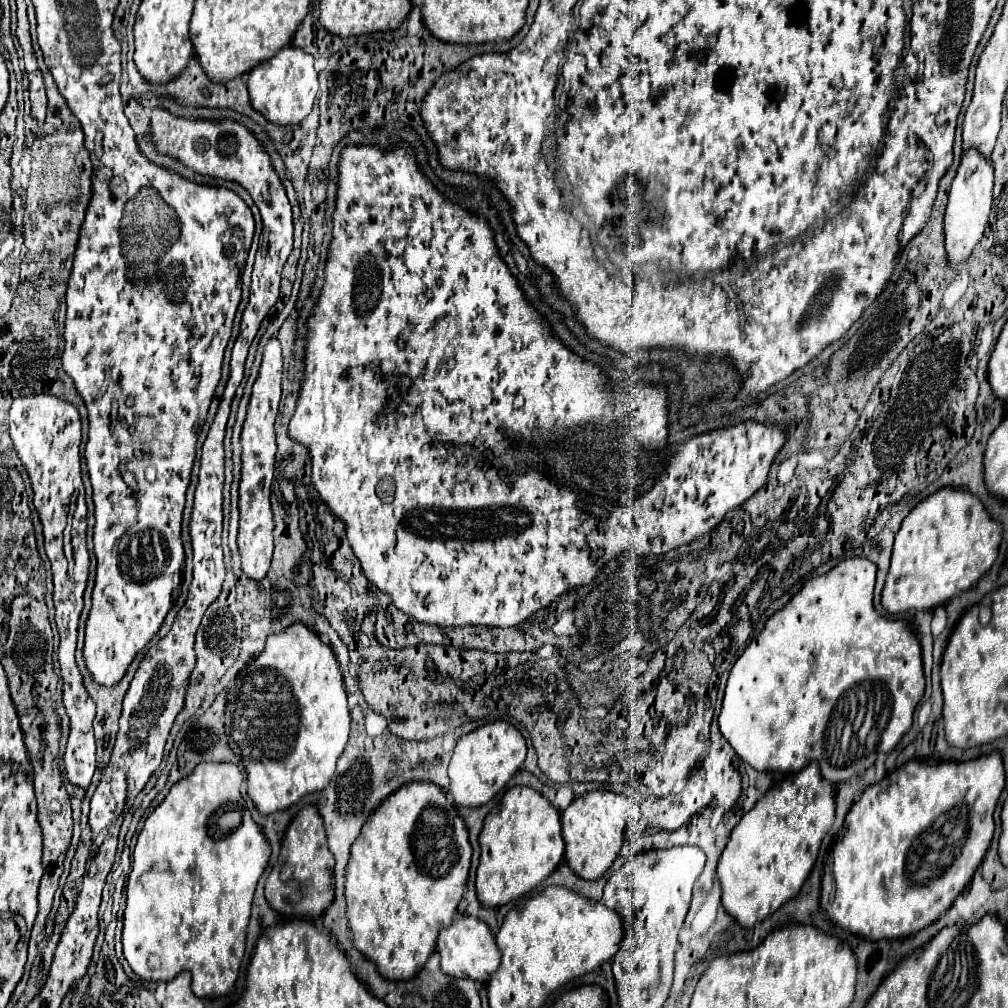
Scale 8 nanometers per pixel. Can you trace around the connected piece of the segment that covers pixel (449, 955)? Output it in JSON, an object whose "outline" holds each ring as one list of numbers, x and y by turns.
{"outline":[[460,915,452,921,450,927,442,929,438,935,436,949,440,953,440,967,450,977,486,983,490,979,490,975,500,965,500,951,496,947,494,935,490,933,488,925,476,917,470,917,470,915]]}

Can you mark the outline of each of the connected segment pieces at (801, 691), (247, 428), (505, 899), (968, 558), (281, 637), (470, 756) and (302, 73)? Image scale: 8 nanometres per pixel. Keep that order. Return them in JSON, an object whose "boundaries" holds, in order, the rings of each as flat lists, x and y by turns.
{"boundaries":[[[852,557,840,561,832,571,826,575,812,577,810,581,804,583,800,593,792,597,792,601,776,611,768,621,762,633,752,639,752,643,744,649,744,653,738,657,734,663,722,709,720,709,720,731,726,737,726,741,732,745,732,749,740,755,740,759,748,765,752,765,756,771,784,771,784,773,796,773,808,765,808,761,818,761,820,773,826,781,832,783,844,783,850,781,852,777,860,775,868,767,876,763,876,757,880,753,890,753,896,743,902,739,902,735,910,729,914,709,920,703,924,695,924,669,922,669,922,651,920,651,920,641,918,637,908,629,904,621,892,621,876,613,872,605,872,593,874,593,874,581,876,581,876,565,864,557]],[[264,351,260,375,254,383,252,397,248,403,248,415,242,429,242,481,240,481,240,529,238,549,242,555,242,571,250,579,264,579,270,569,274,551,274,517,270,509,270,487,274,479,274,455,276,455,276,433,274,419,280,403,280,381,282,381,282,351]],[[512,787,484,819,480,833,480,865,476,871,476,893,484,907,500,907,534,891,560,863,564,839,560,811,532,787]],[[944,487,926,497,902,521,896,535,890,571,882,589,884,611,904,613,946,605,992,567,1000,541,1002,525,990,519,980,499,972,493]],[[294,623,294,625,290,625,288,629,284,629,280,633,268,635,264,651,254,661,250,661,238,673,236,681,230,685,228,703,226,703,226,733,228,733,228,745,230,745,230,749,240,757,240,761,242,761,246,773,248,773,248,797,254,801,256,809,262,815,270,815,270,813,288,809,290,805,294,805,306,793,322,791,328,785,328,781,332,779,332,775,334,775,336,761,338,761,338,757,342,755,342,751,346,747,348,733,350,733,350,711,348,711,348,705,346,705,346,689,344,689,344,681,342,681,342,673,340,673,338,661,336,661,332,649,330,649,330,645,322,643,320,637,314,631,310,631,304,623]],[[506,721,486,723,472,733,464,735,454,749,448,779,452,787,452,799,462,807,482,807,486,805,522,767,526,759,526,741,522,733]],[[296,47,280,49,272,59,256,65,248,73,248,95,252,107,276,125,296,125,312,111,318,93,318,73,314,69,314,57]]]}

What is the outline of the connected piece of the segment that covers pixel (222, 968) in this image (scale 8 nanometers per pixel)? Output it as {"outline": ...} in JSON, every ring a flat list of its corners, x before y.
{"outline":[[200,763,196,765,194,773,172,785,170,793,164,797,164,801,150,813,150,817,144,821,144,827,138,835,138,843,134,849,134,863,132,871,128,875,126,885,126,909,124,909,124,929,122,929,122,945,124,945,124,957,130,963,132,971,144,979,144,981,170,981,180,973,180,969,188,969,192,975,192,991,196,997,212,997,212,995,226,995,234,989,234,983,240,973,240,961,244,955,244,943,246,943,246,927,250,919,250,907,254,899,254,891,258,885,260,875,264,873,268,861,270,861,270,845,260,831,260,827,252,821,250,811,244,805,244,799,240,795,242,785,242,773,238,765,234,763]]}

